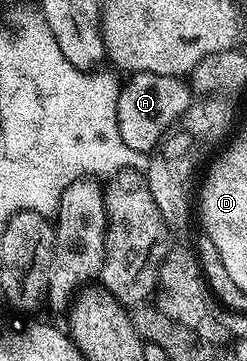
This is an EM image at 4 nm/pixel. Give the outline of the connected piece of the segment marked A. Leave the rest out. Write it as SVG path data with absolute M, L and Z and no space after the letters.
M134 72L122 83L117 99L119 134L131 150L149 154L161 139L180 121L189 108L191 89L180 76L160 76L150 72Z

